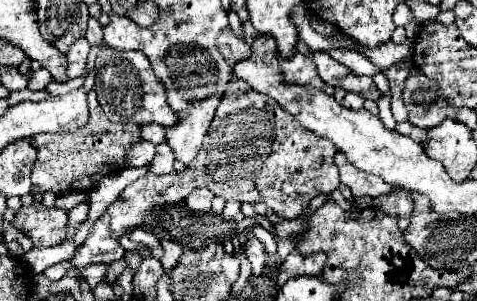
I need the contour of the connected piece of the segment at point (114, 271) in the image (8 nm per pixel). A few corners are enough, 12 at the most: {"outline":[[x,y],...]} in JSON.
{"outline":[[121,258],[109,266],[105,282],[113,284],[125,270],[127,262]]}

